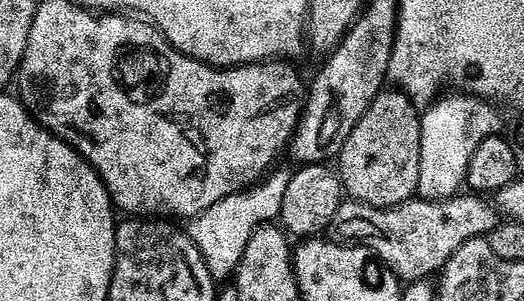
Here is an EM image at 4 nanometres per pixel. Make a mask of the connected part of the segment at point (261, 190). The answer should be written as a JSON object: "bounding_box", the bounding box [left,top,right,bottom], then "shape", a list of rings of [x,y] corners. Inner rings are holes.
{"bounding_box":[189,181,286,276],"shape":[[[281,181],[279,183],[269,182],[255,185],[232,198],[225,198],[212,204],[212,208],[208,208],[189,223],[190,238],[198,245],[207,263],[212,264],[215,275],[221,276],[221,274],[228,273],[229,270],[230,273],[237,271],[238,261],[244,256],[255,229],[267,220],[274,220],[279,217],[280,206],[278,201],[284,196],[286,187]],[[237,206],[242,211],[238,211]]]}

